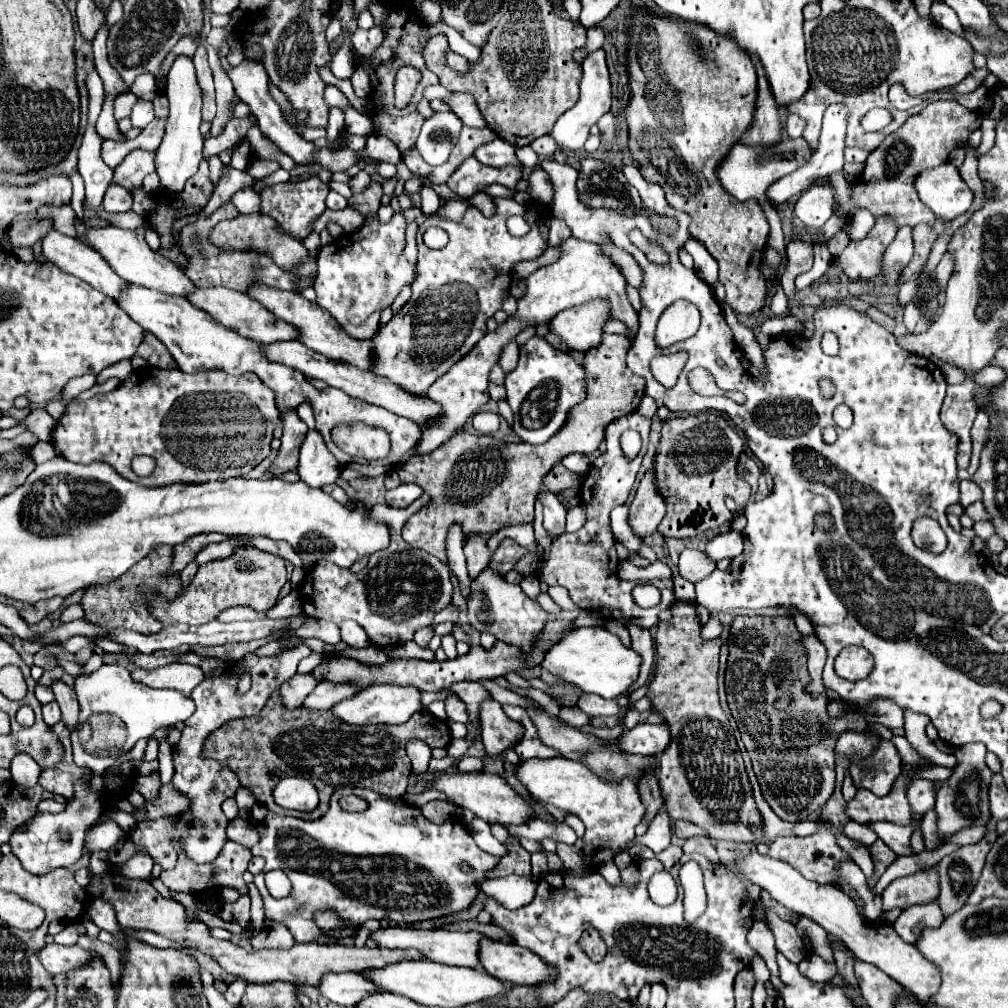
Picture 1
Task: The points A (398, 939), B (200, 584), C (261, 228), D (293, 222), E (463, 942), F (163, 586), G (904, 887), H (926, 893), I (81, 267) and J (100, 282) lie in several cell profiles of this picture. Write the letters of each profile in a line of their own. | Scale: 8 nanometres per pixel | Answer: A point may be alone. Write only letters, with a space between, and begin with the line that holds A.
A E
B
C
D
F
G H
I J

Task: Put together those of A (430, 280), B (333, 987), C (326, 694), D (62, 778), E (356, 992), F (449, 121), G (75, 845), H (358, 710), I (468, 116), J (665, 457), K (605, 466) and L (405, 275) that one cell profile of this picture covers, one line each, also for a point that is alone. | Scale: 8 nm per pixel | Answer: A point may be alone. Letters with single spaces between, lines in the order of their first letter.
A
B E
C
D
F
G
H
I
J
K
L

